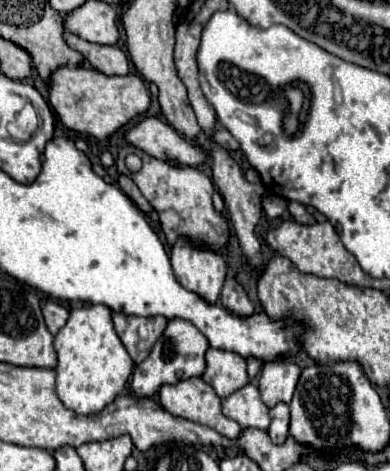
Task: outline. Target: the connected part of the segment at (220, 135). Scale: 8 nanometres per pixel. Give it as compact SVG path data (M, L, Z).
M224 128L224 130L216 130L216 132L214 132L214 140L216 140L220 146L224 146L224 148L228 146L228 150L230 150L230 152L238 148L236 138L234 138L226 128Z

